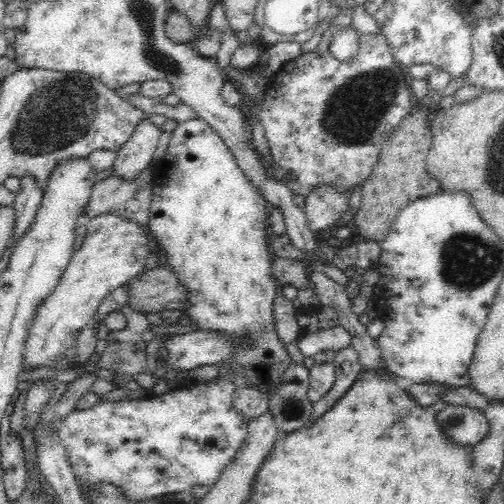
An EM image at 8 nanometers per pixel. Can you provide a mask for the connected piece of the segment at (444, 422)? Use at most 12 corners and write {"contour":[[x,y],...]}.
{"contour":[[447,405],[435,417],[442,432],[472,447],[490,430],[486,415]]}

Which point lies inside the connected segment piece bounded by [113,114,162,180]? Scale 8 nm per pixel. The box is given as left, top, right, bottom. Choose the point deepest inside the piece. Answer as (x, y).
(137, 154)

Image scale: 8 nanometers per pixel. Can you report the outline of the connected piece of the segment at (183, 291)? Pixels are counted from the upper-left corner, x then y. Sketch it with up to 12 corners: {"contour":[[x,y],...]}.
{"contour":[[168,264],[131,278],[142,314],[184,310],[187,288]]}

